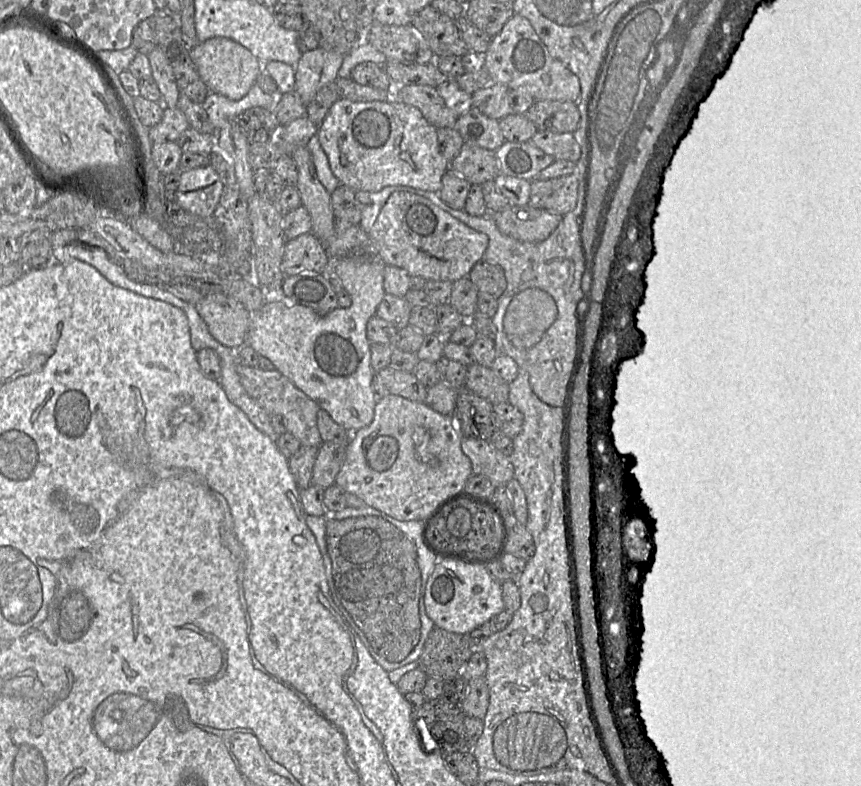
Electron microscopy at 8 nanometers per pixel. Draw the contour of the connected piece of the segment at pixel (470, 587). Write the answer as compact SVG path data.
M454 557L436 558L438 561L428 578L424 599L427 615L435 627L453 633L469 634L506 610L502 584L492 576L485 564Z

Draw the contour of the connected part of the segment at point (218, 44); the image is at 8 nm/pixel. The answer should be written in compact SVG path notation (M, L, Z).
M215 37L198 43L190 51L190 57L209 92L222 95L230 100L242 99L263 71L263 63L251 51L224 37Z

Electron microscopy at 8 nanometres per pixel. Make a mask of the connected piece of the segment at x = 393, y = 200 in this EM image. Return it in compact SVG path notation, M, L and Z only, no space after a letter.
M397 191L388 198L368 235L375 256L384 265L395 266L405 270L410 277L421 277L426 281L455 282L468 278L471 269L484 260L488 247L486 234L468 227L428 199L403 191Z

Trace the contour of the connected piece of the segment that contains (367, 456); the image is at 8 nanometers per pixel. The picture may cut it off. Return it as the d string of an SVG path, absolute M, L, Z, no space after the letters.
M399 396L378 397L373 421L353 433L353 440L347 443L346 458L335 484L397 520L420 520L443 498L464 488L473 474L471 461L462 451L461 441L462 436L452 416L441 415L424 402Z

